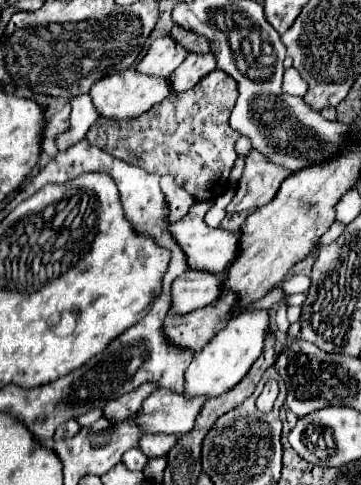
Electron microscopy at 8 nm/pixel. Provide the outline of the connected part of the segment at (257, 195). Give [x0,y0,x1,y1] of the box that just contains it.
[227,151,289,213]

